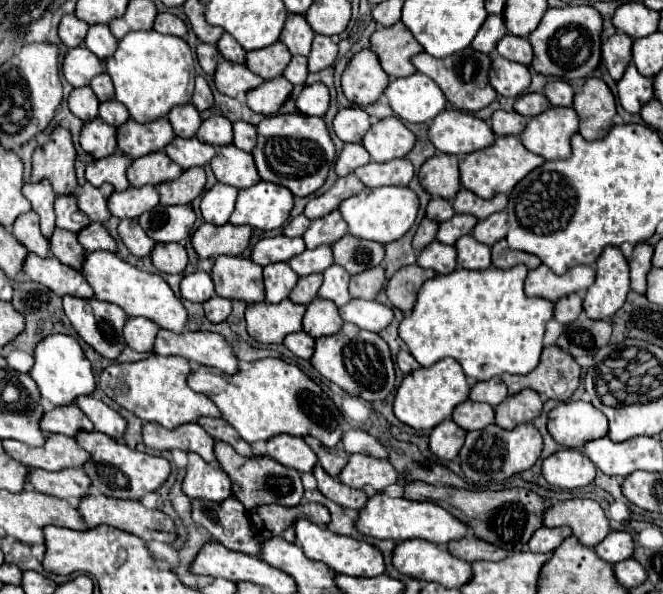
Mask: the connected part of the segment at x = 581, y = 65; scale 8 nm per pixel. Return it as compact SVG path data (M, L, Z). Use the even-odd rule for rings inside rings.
M563 6L563 8L549 8L537 26L527 38L533 46L533 70L543 76L553 76L561 80L577 80L587 78L601 62L601 16L591 6Z

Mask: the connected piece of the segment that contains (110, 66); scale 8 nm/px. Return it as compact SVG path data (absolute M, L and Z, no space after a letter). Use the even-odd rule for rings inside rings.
M127 32L119 40L119 46L105 62L105 72L111 76L115 86L115 98L127 106L133 120L147 124L151 120L167 116L177 104L191 102L195 88L195 62L187 42L179 36L147 32Z

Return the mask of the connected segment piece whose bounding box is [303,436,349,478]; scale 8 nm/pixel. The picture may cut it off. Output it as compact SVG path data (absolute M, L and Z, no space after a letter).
M311 436L303 438L309 448L317 454L319 458L319 464L323 466L323 470L327 470L333 478L339 478L341 470L345 468L345 464L349 462L349 454L343 452L343 448L323 448L323 444L319 444L319 440L311 440Z

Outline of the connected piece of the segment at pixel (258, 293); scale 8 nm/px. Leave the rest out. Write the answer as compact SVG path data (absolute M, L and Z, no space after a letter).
M219 256L215 258L211 280L215 292L221 298L263 302L263 268L243 256Z

